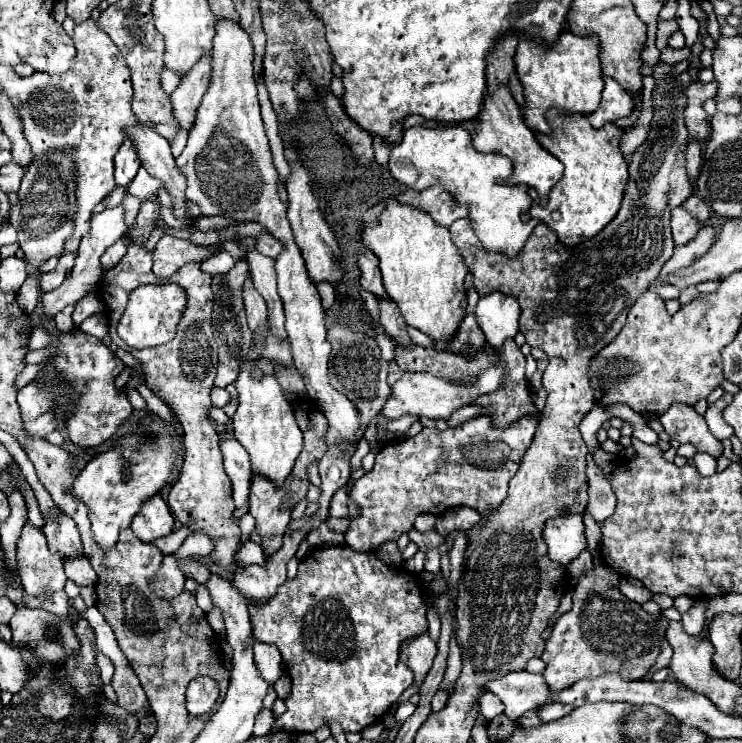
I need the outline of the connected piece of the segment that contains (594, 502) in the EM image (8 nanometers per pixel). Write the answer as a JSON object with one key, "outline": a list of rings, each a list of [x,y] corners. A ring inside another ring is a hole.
{"outline":[[[588,457],[588,511],[590,515],[600,523],[602,519],[610,517],[616,505],[616,497],[610,489],[610,483],[606,481],[602,469],[594,463],[592,457]]]}

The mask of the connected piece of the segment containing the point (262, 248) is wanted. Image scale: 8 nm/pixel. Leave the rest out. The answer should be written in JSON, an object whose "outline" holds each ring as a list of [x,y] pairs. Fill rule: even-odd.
{"outline":[[[262,233],[262,235],[258,235],[256,249],[258,249],[262,255],[268,255],[268,257],[276,259],[278,253],[284,249],[284,243],[282,243],[280,239],[276,239],[274,235],[270,235],[270,233]]]}

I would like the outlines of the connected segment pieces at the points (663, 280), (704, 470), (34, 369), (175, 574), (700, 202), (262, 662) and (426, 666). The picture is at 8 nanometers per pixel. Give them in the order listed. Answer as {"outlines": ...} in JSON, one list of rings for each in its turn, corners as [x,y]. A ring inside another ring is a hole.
{"outlines":[[[[706,225],[706,227],[702,227],[702,229],[698,231],[698,235],[696,235],[690,243],[686,243],[686,245],[674,249],[674,255],[672,255],[670,261],[662,267],[660,279],[656,279],[656,283],[652,283],[652,287],[666,285],[666,283],[668,283],[668,275],[670,275],[672,271],[678,271],[680,267],[688,267],[688,263],[694,263],[698,257],[702,257],[702,255],[710,249],[712,243],[714,243],[714,229],[712,229],[710,225]]],[[[698,452],[694,456],[694,461],[696,461],[696,469],[698,469],[700,475],[710,477],[710,475],[717,473],[717,460],[709,454]]],[[[26,365],[26,369],[18,375],[18,381],[16,381],[16,387],[20,389],[20,387],[24,387],[28,381],[32,381],[32,379],[36,379],[40,373],[42,373],[42,369],[44,367],[40,367],[40,365]]],[[[166,555],[162,561],[160,573],[154,577],[154,593],[162,597],[176,597],[184,591],[184,571],[178,565],[178,557]]],[[[692,193],[684,203],[682,203],[682,207],[688,211],[688,213],[692,213],[700,223],[704,223],[708,217],[710,217],[710,207],[708,207],[708,203],[704,203],[704,199],[700,199],[700,195],[696,195],[696,193]]],[[[254,641],[254,659],[260,669],[260,675],[270,684],[276,683],[276,679],[282,677],[284,664],[280,651],[274,645],[264,645],[260,641]]],[[[422,631],[420,635],[406,639],[400,647],[400,661],[414,671],[416,685],[424,681],[426,673],[432,667],[434,657],[436,657],[436,643],[430,639],[428,631]]]]}

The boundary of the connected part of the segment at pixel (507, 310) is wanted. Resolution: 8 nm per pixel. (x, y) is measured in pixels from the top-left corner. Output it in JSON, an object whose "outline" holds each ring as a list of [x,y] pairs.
{"outline":[[[490,293],[480,297],[474,315],[486,335],[486,341],[496,349],[500,349],[506,339],[514,339],[518,333],[520,307],[510,295]]]}

